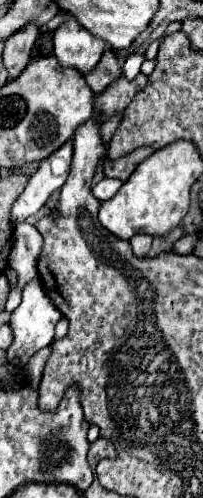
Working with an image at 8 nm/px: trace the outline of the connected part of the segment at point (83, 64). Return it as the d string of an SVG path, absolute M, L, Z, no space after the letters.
M73 16L67 18L57 30L53 38L53 52L61 66L77 68L81 74L87 74L97 66L105 52L107 44L93 36L87 28L77 24Z

